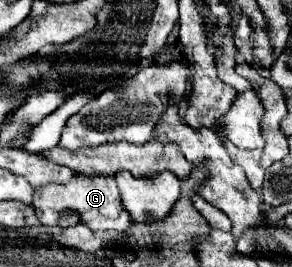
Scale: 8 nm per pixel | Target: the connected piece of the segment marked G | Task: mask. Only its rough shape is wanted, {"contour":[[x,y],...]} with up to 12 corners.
{"contour":[[75,174],[37,188],[39,222],[57,226],[65,210],[91,230],[133,222],[111,176]]}

